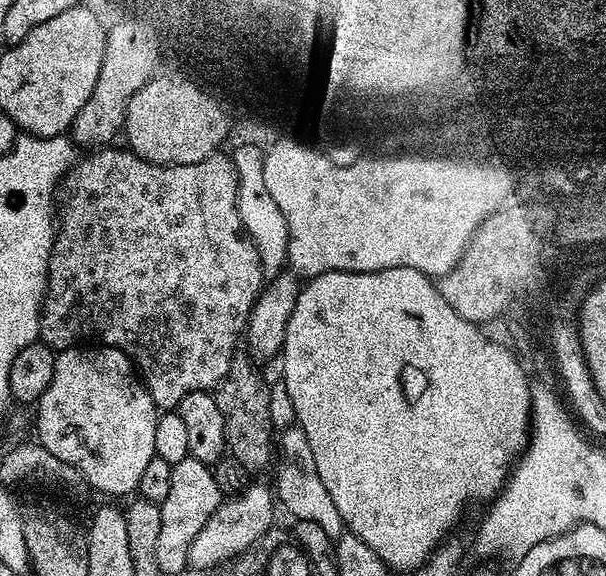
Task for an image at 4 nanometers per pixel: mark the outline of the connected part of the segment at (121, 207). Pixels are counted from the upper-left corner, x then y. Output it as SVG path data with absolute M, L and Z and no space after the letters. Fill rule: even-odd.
M109 145L103 149L93 150L91 153L73 163L72 170L64 176L62 186L58 191L58 230L56 232L56 240L52 242L52 256L48 262L48 286L44 293L44 301L40 304L40 339L47 347L51 347L53 351L59 353L65 347L74 347L83 344L85 341L95 341L97 344L106 347L117 347L122 353L126 353L132 360L133 367L136 368L143 384L147 387L150 397L154 401L154 405L161 412L175 412L179 408L182 397L186 397L195 391L211 392L219 387L222 380L228 375L228 371L232 368L233 359L237 358L236 342L241 342L242 336L245 334L248 326L248 315L252 311L256 298L260 296L262 286L265 284L264 270L262 269L262 261L258 257L258 249L252 244L252 240L244 233L244 226L240 220L238 213L238 205L236 204L236 167L232 164L231 158L227 154L217 153L206 157L202 161L198 161L194 165L166 165L154 164L150 161L143 160L129 149L119 151L116 145Z

